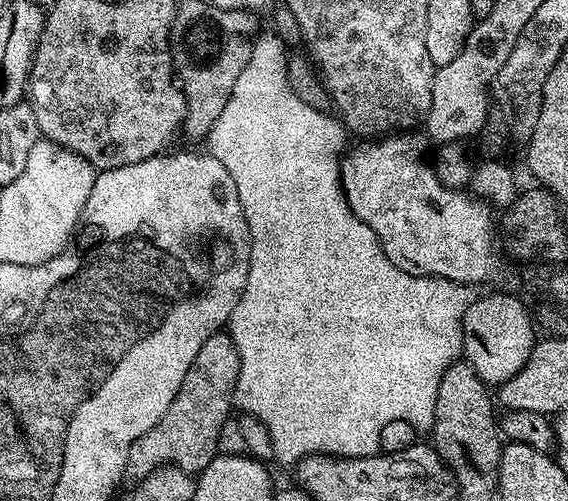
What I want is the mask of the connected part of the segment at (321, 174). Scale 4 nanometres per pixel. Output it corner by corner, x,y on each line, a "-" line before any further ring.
275,33
264,34
254,41
251,60
247,60
247,68
243,68
239,80
235,80
233,95
227,100
223,112
219,112
219,120
215,120
207,139
208,153
219,160
219,164
223,164
227,172
231,172
231,180
235,180
235,192
239,192
239,204
243,208
243,216
249,229
247,284
227,323
227,332
232,336
239,352
239,376
233,389
233,404
238,411
242,410
242,415
255,417
262,422
271,436
273,458
285,466
292,467
309,454
332,454
335,458
366,458
380,451
379,432
383,432
383,424
391,424
391,420
407,420
418,432
432,431
439,380
443,380
443,372
447,372
449,365
458,361
455,328
460,327
467,308
471,308
475,291
472,285
464,282
408,274
395,268
395,264
387,260
381,241
377,239
375,232
371,232
371,228
367,228
367,224
363,224
363,220
359,220
359,216
355,216
341,187
340,161
346,149
345,138
347,139
344,125
332,113
311,108
311,104
303,104
303,100
295,96
285,75
286,47

